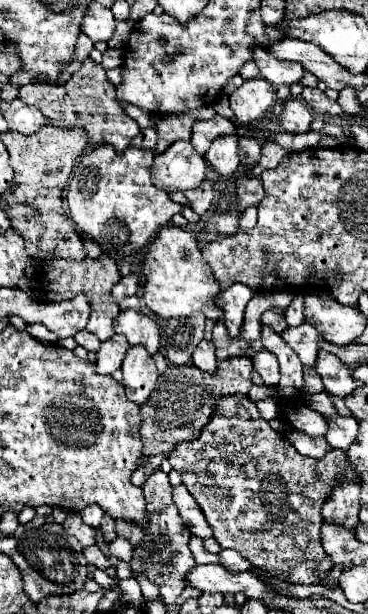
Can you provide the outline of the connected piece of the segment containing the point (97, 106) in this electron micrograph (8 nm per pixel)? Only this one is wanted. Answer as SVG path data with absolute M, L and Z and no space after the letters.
M86 59L82 63L82 67L62 85L24 85L18 93L18 97L28 103L34 105L36 109L40 109L46 117L54 119L66 125L78 125L84 127L88 131L90 143L100 145L100 143L108 143L114 145L116 151L124 151L130 141L136 137L136 133L140 133L140 127L134 119L130 119L120 101L116 101L116 87L108 81L106 77L106 69L100 63L94 63L92 59Z

